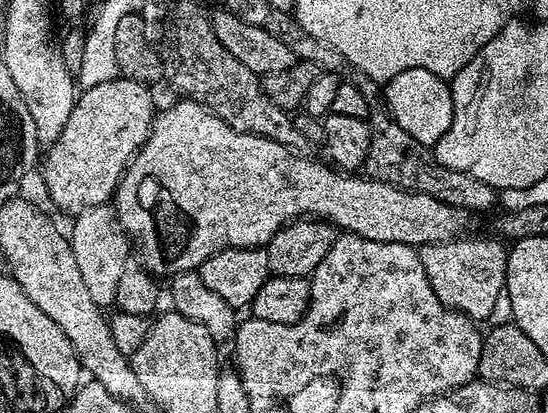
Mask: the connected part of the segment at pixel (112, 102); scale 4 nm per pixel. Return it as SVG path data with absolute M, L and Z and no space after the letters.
M116 78L78 93L65 130L61 130L41 160L47 196L61 211L78 214L106 205L114 197L120 178L155 123L157 107L151 92L141 82Z

